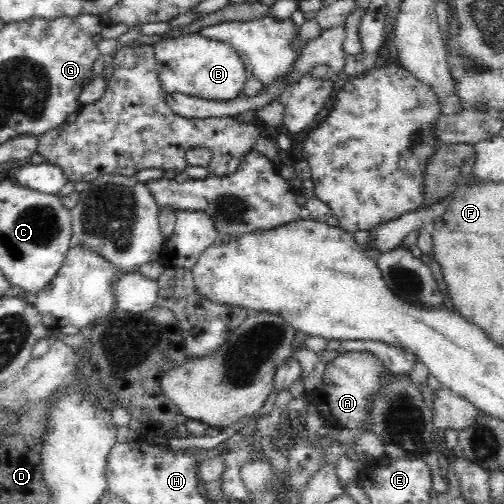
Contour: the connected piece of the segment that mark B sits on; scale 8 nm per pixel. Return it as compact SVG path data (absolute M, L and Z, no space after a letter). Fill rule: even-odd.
M192 33L156 38L152 47L157 77L164 93L182 93L213 101L231 101L242 96L247 70L233 46Z

